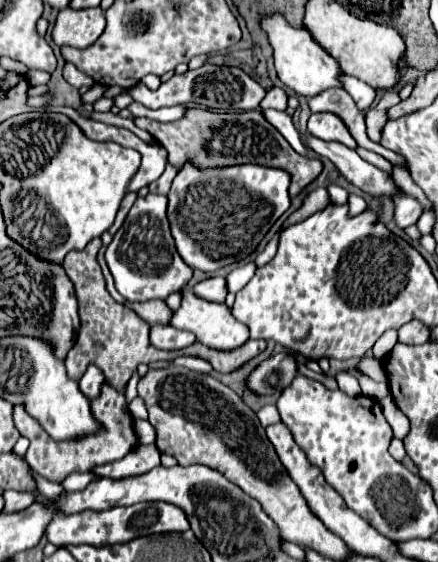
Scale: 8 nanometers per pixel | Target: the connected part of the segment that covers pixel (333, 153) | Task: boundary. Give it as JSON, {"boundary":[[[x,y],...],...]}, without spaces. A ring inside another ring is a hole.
{"boundary":[[[306,133],[304,137],[304,143],[314,151],[318,153],[320,157],[324,159],[330,159],[338,171],[356,187],[360,187],[362,191],[370,193],[370,195],[396,195],[396,191],[400,191],[394,181],[390,179],[388,173],[376,169],[374,165],[366,163],[354,149],[346,147],[346,145],[340,145],[336,141],[322,141],[322,139],[316,139],[314,135]]]}

